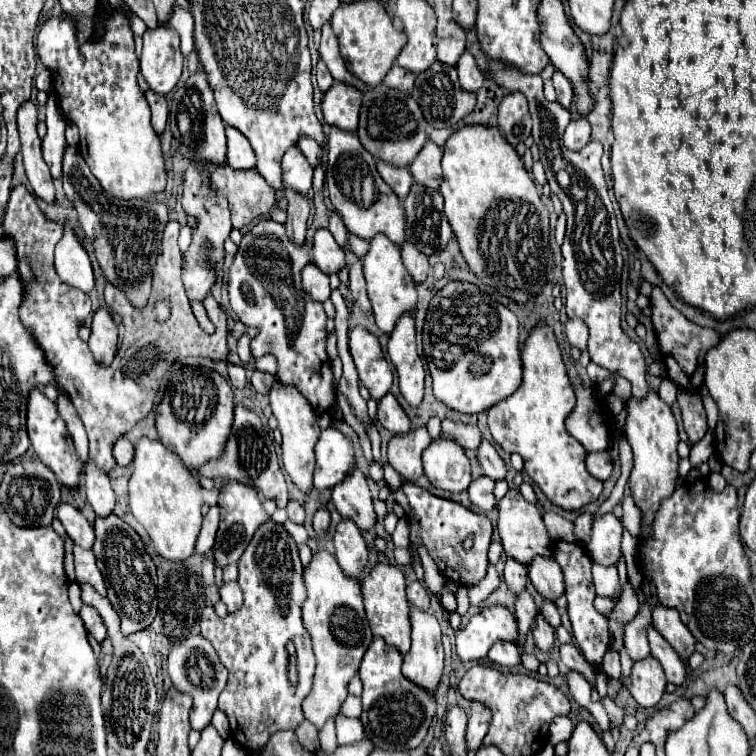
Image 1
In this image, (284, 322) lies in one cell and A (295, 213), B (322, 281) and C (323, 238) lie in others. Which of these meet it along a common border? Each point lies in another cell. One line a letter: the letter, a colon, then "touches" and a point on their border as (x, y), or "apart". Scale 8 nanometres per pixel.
A: touches (289, 239)
B: touches (301, 280)
C: touches (311, 254)

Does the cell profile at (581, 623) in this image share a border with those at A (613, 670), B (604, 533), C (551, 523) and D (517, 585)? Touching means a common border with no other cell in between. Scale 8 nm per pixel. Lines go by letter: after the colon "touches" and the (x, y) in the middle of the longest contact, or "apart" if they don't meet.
A: touches (603, 656)
B: touches (588, 554)
C: touches (565, 541)
D: apart

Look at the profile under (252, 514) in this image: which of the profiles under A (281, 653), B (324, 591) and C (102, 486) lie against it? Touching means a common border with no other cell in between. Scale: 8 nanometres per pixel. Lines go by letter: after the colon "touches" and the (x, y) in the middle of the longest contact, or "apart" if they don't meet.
A: touches (251, 539)
B: apart
C: apart

